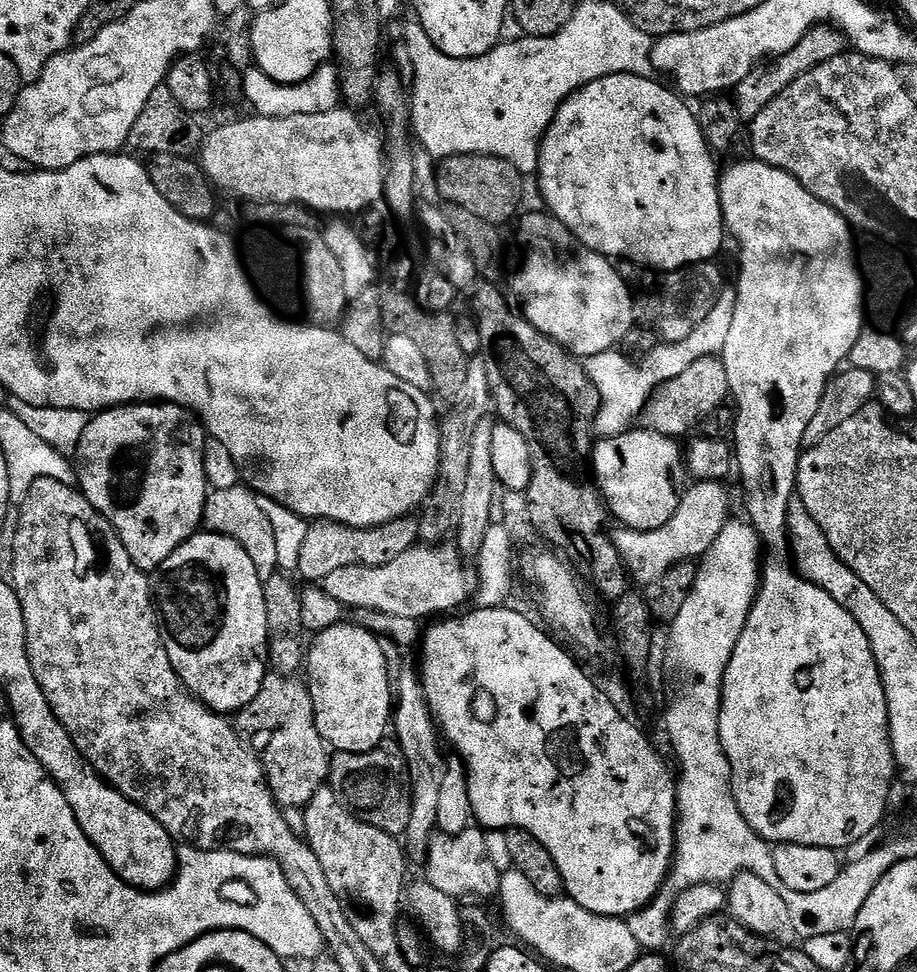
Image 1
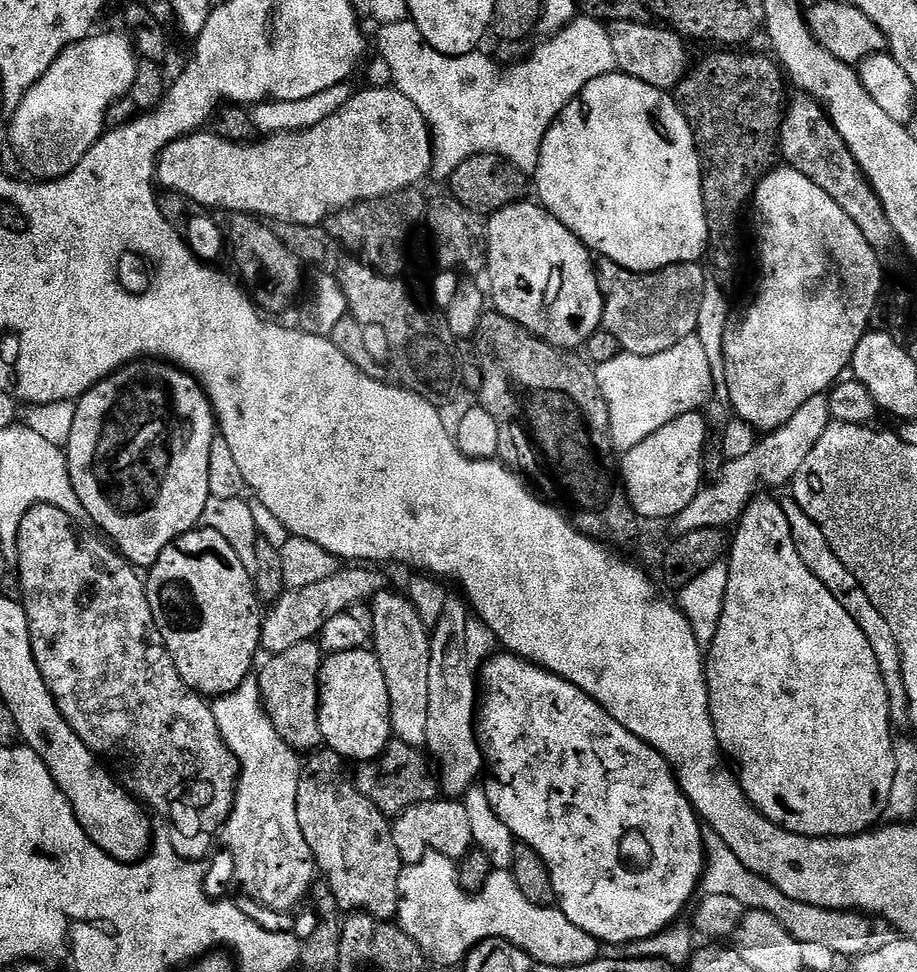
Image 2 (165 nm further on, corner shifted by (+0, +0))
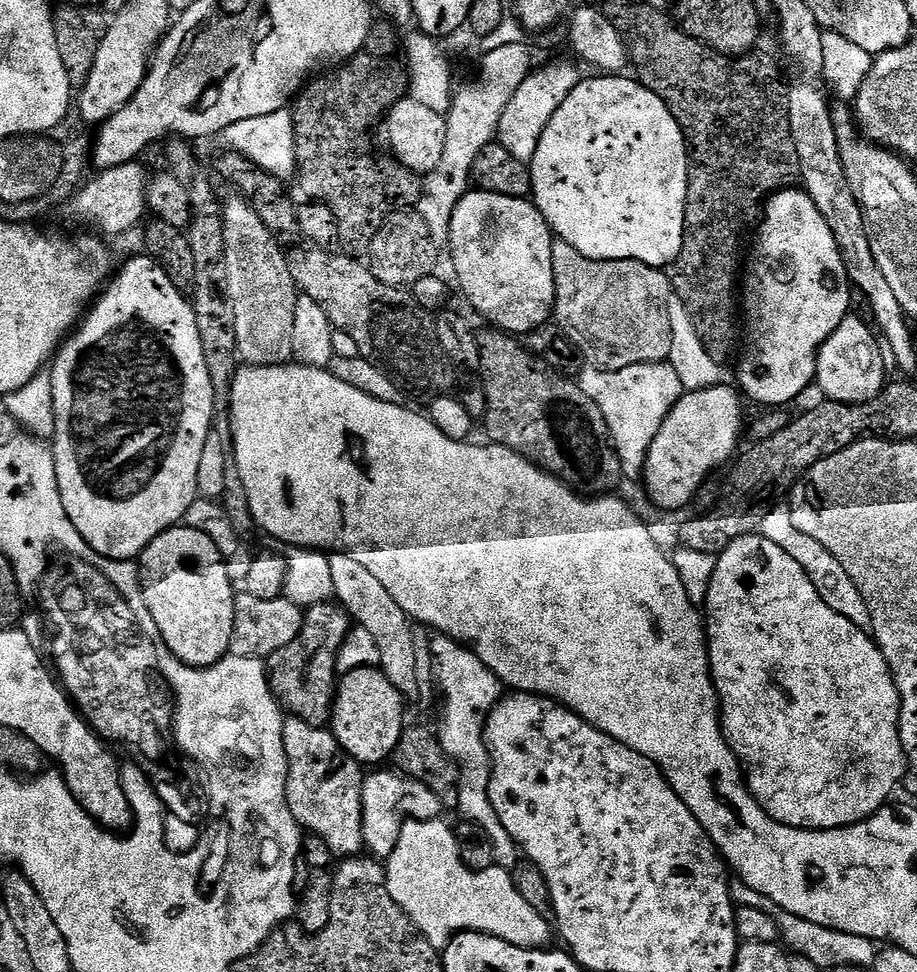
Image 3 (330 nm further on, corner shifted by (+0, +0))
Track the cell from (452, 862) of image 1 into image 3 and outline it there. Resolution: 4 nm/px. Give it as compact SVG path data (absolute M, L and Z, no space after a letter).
M384 770L373 771L376 772L373 776L368 774L364 778L364 789L362 790L362 810L364 811L362 832L364 834L365 849L373 857L386 858L394 850L404 822L406 820L437 819L441 815L440 808L442 808L442 801L438 798L438 794L434 794L434 790L430 790L430 786L426 786L421 780L416 780L414 777L399 770L391 770L392 772L380 771Z

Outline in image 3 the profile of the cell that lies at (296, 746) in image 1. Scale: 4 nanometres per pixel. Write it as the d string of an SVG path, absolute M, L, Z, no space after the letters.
M339 603L312 604L305 611L304 625L298 638L294 638L290 646L282 646L282 650L267 657L268 684L285 713L302 718L310 722L310 726L319 728L331 721L332 708L336 704L338 650L353 626L347 609Z

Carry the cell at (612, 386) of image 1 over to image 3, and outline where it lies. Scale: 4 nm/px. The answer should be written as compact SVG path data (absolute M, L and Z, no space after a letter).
M668 362L662 364L639 364L626 366L622 370L605 372L603 368L581 367L578 373L580 389L602 410L612 445L620 459L620 470L625 481L639 481L644 475L646 458L662 422L670 410L684 395L685 389L678 374Z

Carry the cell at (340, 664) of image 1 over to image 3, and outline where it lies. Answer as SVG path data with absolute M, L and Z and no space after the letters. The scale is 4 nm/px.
M363 668L362 670L350 670L350 674L340 676L336 685L336 704L332 708L332 718L330 721L330 731L336 736L336 741L340 743L346 750L346 754L350 754L358 761L361 766L368 766L368 764L376 764L372 766L380 766L383 760L387 761L392 755L392 751L398 746L398 738L402 738L406 727L406 719L404 720L404 705L406 705L406 699L402 693L394 688L390 679L387 678L386 674L381 671L380 668Z

